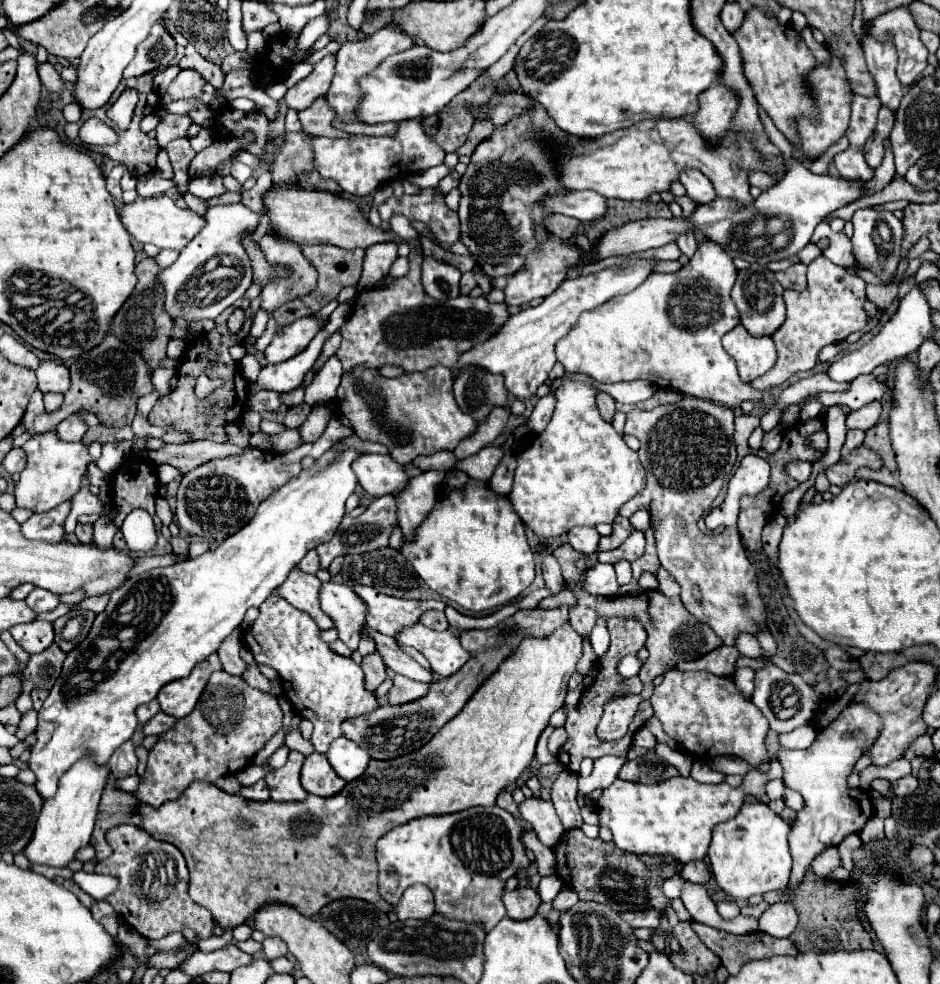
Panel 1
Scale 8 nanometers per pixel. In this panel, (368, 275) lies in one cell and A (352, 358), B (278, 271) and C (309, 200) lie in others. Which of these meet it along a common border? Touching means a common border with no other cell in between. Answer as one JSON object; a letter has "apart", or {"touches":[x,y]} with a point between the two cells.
{"A":{"touches":[367,288]},"B":"apart","C":{"touches":[379,242]}}

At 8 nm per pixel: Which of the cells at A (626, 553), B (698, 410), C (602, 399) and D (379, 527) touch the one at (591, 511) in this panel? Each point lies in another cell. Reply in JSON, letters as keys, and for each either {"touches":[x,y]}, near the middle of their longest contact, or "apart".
{"A":"apart","B":{"touches":[644,485]},"C":{"touches":[598,409]},"D":"apart"}

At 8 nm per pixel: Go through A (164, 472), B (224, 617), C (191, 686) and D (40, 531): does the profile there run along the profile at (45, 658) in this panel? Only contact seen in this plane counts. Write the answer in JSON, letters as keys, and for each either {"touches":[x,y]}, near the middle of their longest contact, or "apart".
{"A":"apart","B":{"touches":[60,672]},"C":"apart","D":"apart"}

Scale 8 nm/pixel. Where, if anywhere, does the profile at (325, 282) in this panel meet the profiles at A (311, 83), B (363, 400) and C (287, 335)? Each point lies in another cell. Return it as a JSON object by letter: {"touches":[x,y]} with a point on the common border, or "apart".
{"A":"apart","B":"apart","C":{"touches":[295,320]}}

